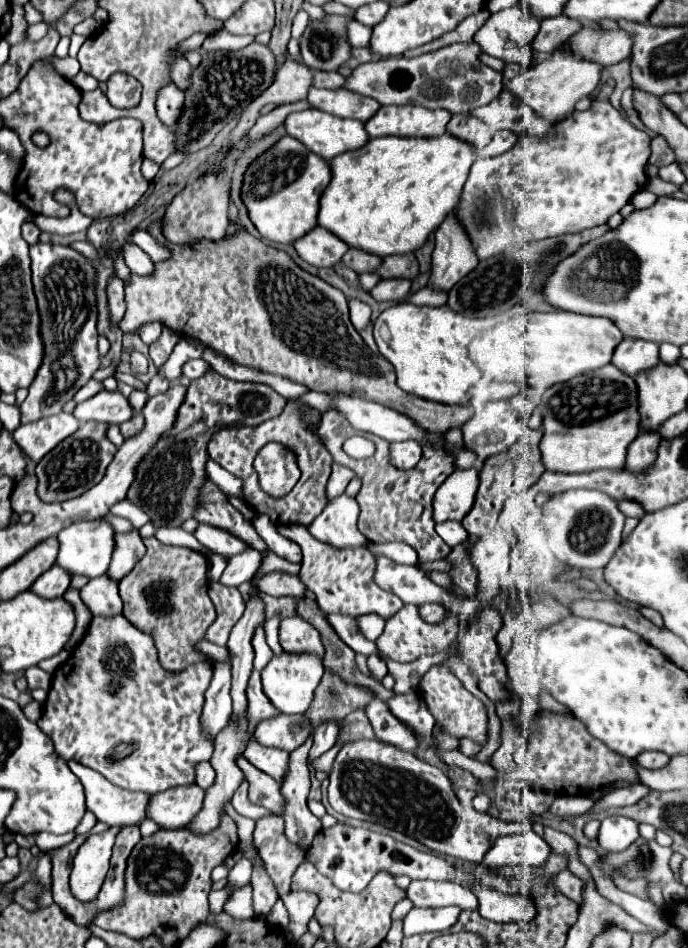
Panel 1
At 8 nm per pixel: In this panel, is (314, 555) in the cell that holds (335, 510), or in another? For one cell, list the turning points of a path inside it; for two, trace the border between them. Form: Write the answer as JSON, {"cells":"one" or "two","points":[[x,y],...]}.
{"cells":"two","points":[[307,527],[307,530],[317,540],[321,540],[321,542],[330,544],[332,547],[335,548],[367,546]]}

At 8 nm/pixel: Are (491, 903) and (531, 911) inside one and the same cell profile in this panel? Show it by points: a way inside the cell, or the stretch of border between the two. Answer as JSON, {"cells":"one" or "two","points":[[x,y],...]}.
{"cells":"one","points":[[511,909]]}

